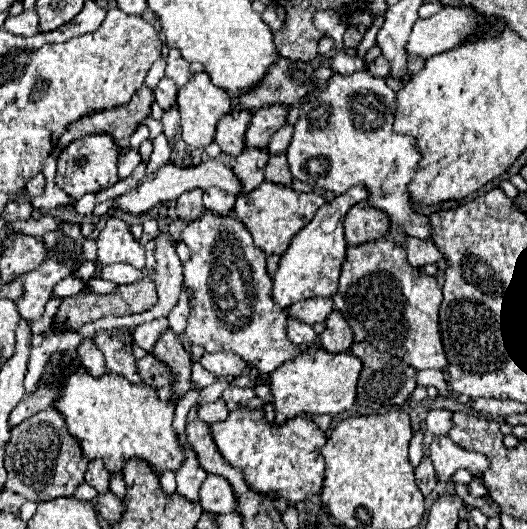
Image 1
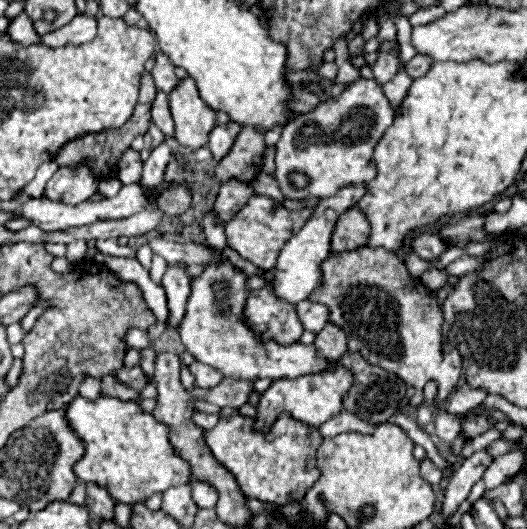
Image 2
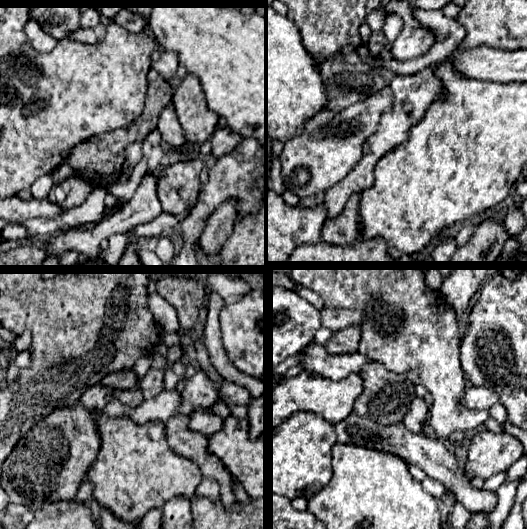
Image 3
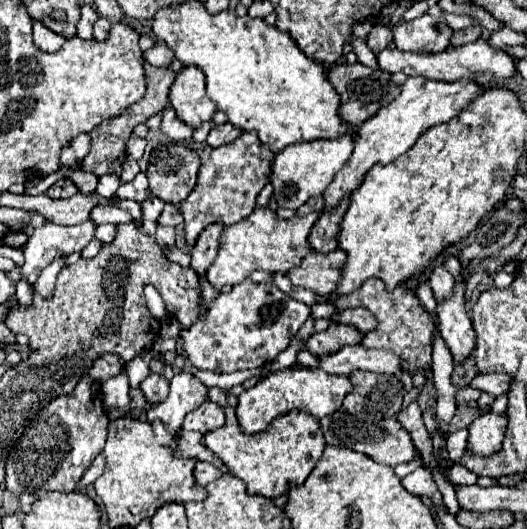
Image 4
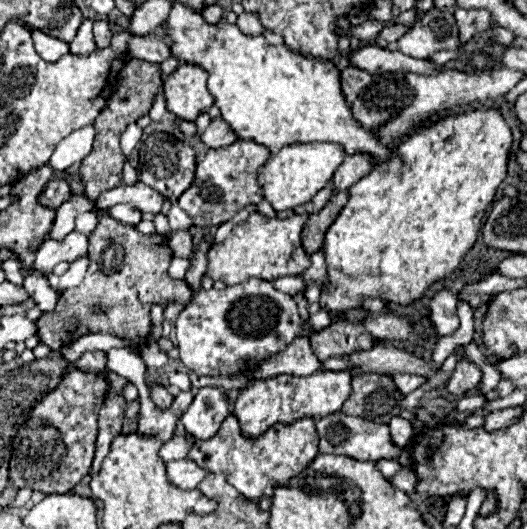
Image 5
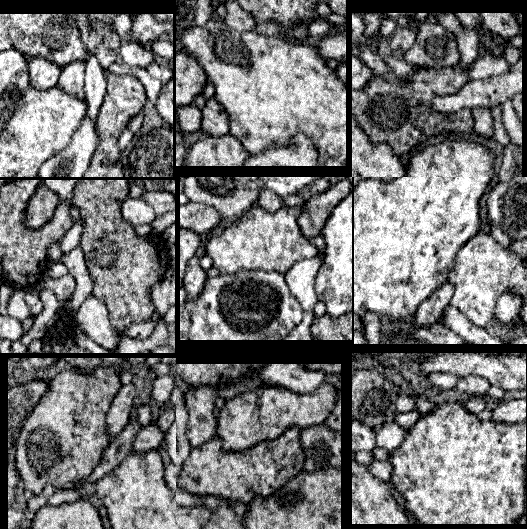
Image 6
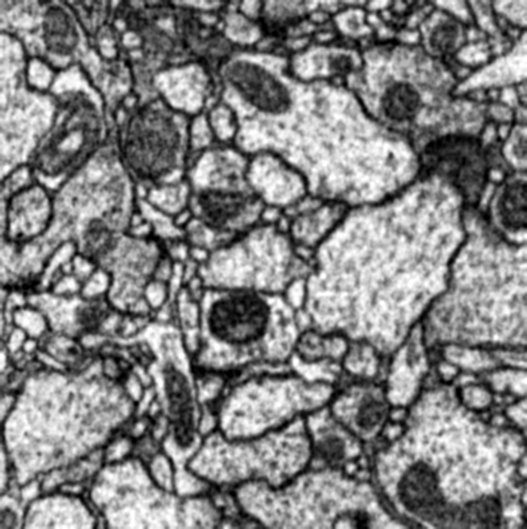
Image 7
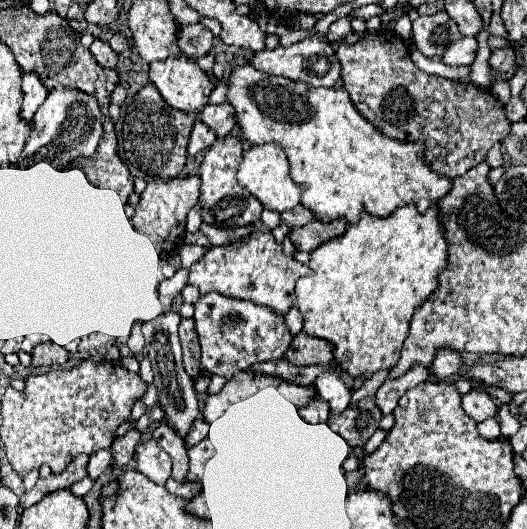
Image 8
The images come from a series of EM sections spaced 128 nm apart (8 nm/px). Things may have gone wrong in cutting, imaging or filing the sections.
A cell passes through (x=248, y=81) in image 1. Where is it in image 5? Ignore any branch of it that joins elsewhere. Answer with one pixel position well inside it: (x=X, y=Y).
(x=268, y=94)

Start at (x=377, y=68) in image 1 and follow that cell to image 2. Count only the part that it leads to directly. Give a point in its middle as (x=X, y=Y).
(x=384, y=70)

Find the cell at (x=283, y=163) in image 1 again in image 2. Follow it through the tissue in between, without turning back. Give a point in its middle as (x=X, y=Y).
(x=266, y=185)

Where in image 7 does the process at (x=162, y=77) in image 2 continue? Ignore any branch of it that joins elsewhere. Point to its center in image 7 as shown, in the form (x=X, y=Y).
(x=132, y=38)

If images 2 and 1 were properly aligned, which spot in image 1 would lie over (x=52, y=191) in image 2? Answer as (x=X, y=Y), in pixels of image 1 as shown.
(x=59, y=184)

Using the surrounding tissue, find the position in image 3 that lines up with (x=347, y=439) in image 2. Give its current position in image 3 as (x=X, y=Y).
(x=363, y=437)

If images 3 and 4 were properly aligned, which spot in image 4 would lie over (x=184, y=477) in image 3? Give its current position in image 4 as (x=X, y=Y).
(x=185, y=468)

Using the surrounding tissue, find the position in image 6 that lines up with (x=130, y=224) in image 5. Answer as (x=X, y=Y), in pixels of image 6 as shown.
(x=129, y=228)

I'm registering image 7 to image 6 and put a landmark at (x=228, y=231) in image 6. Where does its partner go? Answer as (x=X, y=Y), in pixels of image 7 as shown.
(x=224, y=244)

